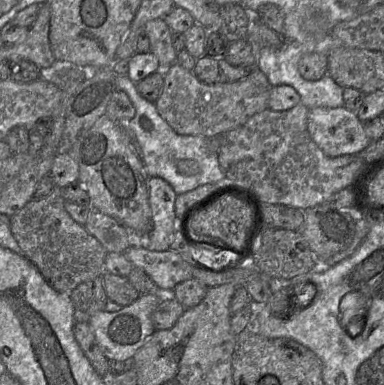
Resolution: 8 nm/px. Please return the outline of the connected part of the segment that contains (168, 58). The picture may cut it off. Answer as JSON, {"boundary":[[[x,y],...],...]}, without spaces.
{"boundary":[[[163,18],[148,21],[144,31],[149,37],[150,52],[159,61],[161,69],[168,68],[176,63],[177,51],[171,43],[171,29],[164,22]]]}

